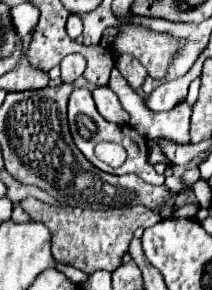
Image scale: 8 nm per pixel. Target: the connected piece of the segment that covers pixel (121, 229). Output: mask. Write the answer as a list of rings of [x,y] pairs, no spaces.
[[[27,197],[19,201],[19,205],[31,215],[33,221],[41,221],[51,231],[51,253],[59,263],[73,265],[85,273],[93,273],[97,269],[115,271],[121,265],[121,255],[127,251],[133,233],[137,227],[155,225],[161,215],[143,205],[135,207],[119,207],[109,211],[91,211],[81,207],[55,207],[47,205],[35,197]]]

